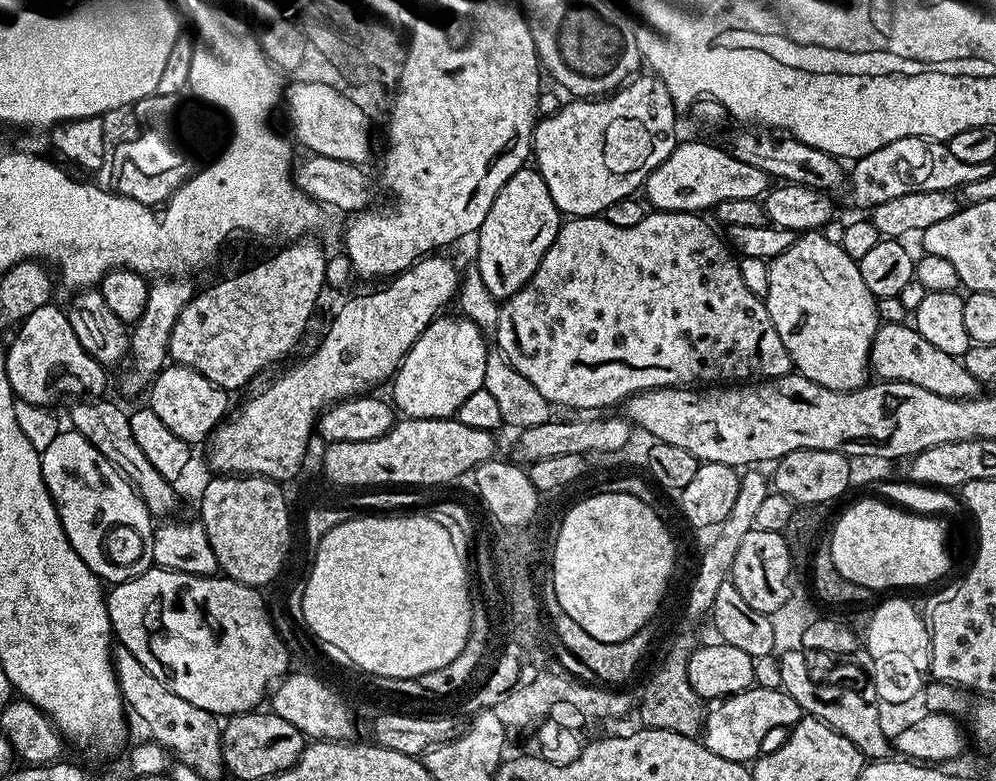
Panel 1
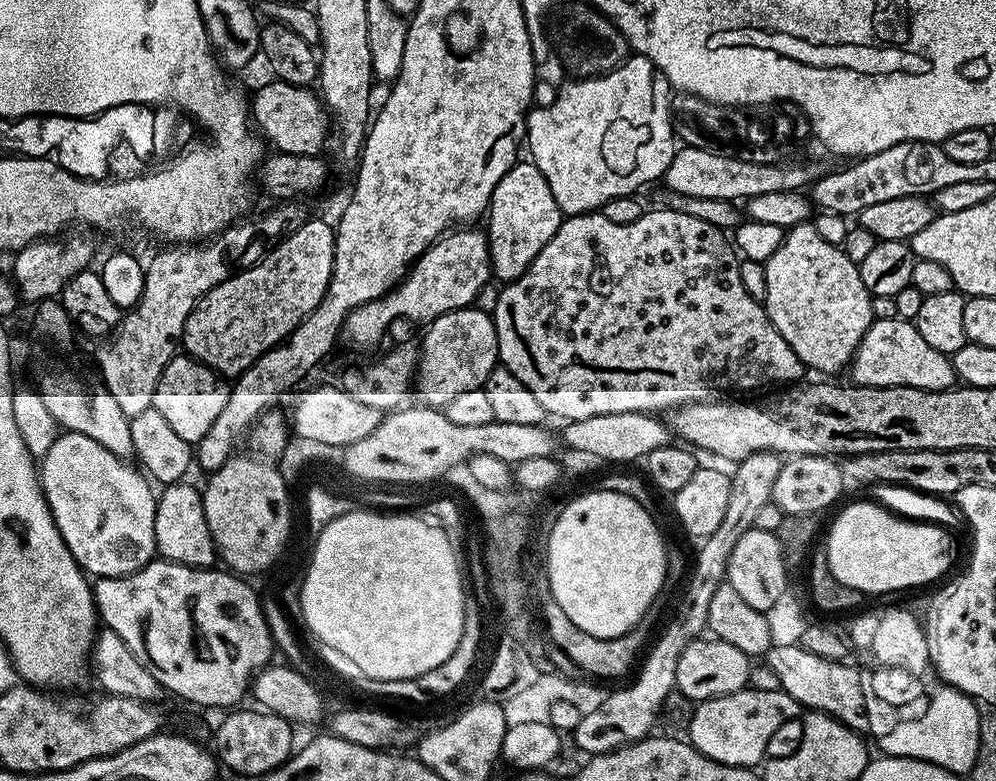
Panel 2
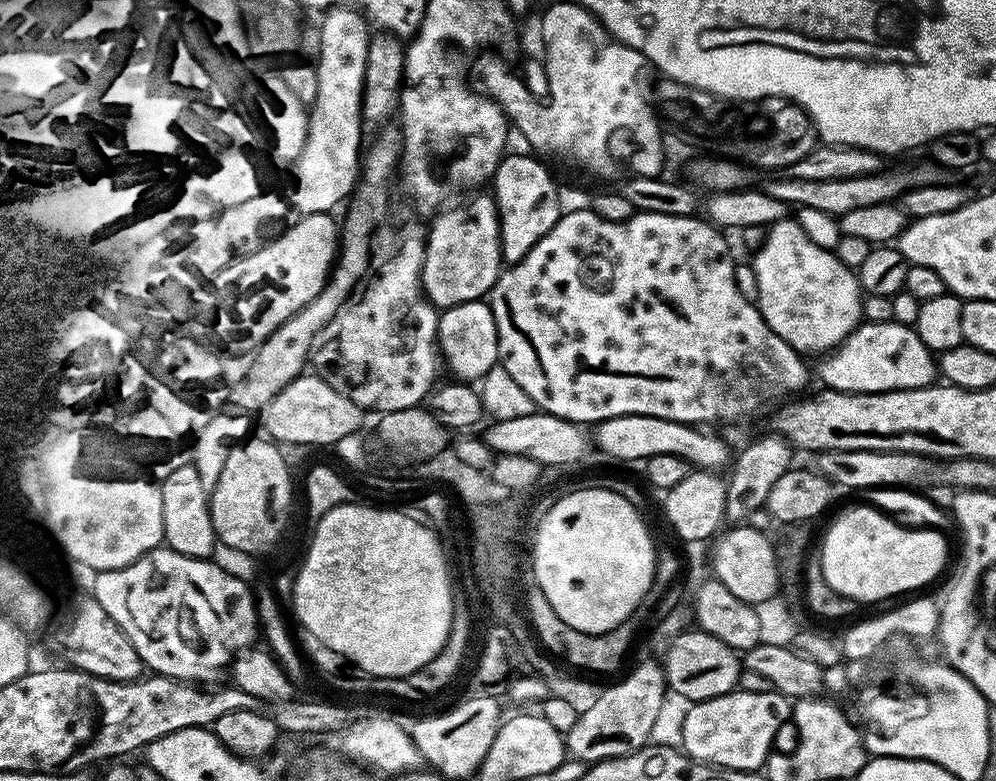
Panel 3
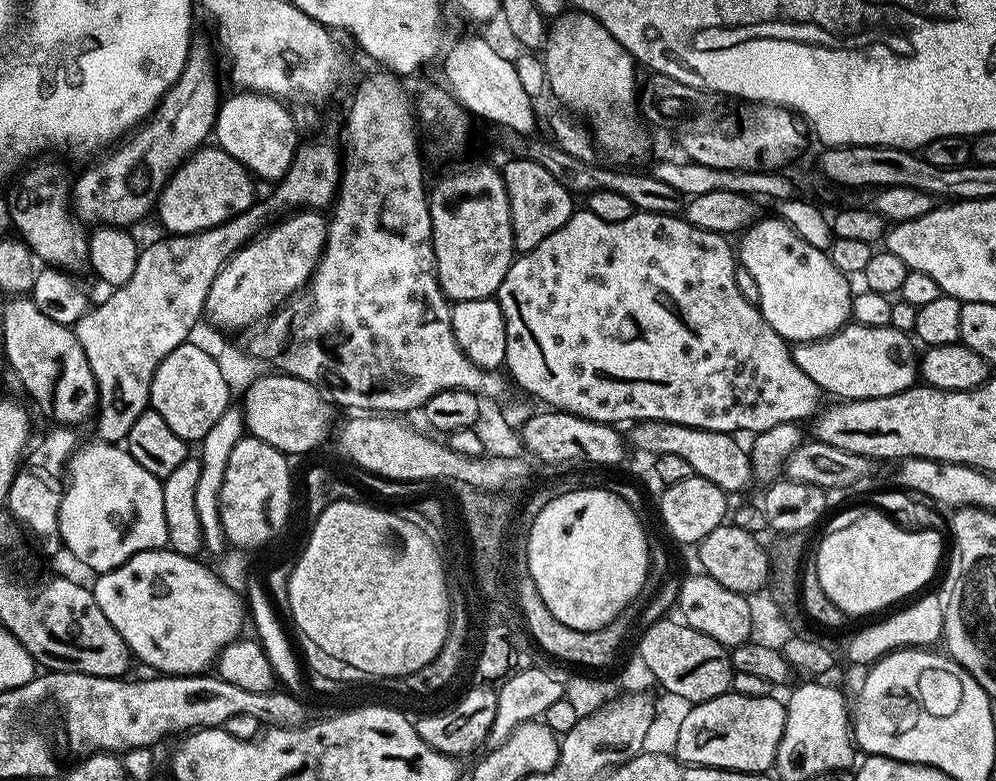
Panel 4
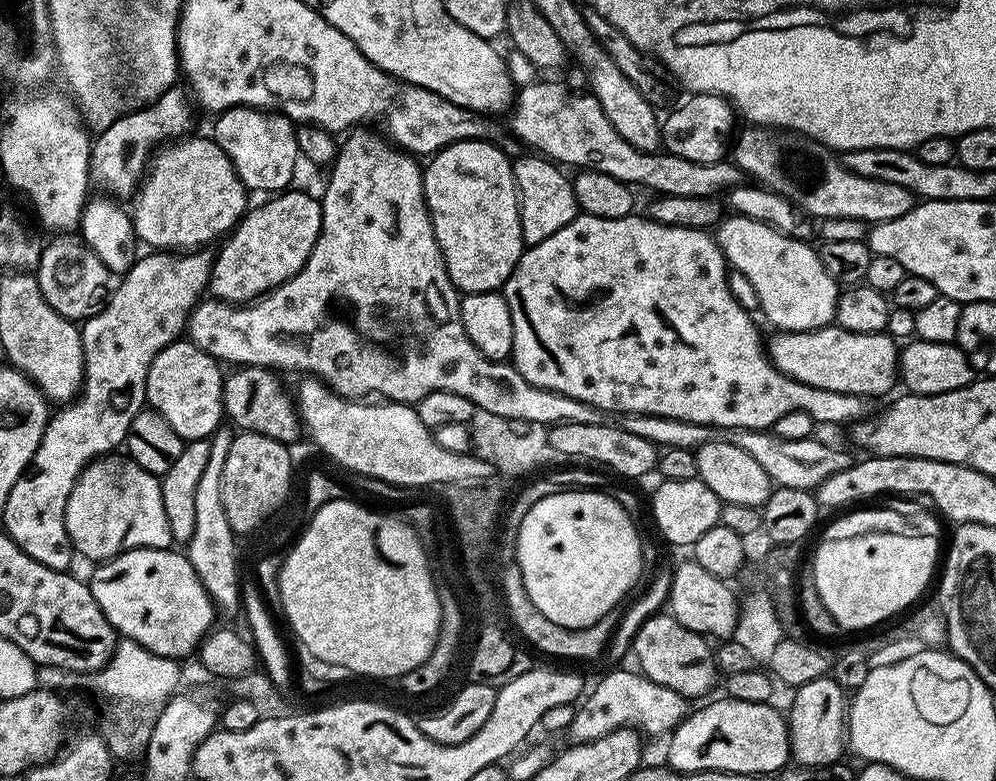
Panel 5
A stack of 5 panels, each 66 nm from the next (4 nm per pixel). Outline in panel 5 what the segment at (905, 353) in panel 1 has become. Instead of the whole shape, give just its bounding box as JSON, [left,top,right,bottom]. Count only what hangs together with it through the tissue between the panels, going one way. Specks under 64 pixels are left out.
[766,326,900,398]

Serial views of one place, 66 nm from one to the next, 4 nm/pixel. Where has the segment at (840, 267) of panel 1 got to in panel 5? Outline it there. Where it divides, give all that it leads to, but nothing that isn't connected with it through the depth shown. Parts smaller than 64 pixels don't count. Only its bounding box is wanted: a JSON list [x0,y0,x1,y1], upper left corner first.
[714,214,842,332]

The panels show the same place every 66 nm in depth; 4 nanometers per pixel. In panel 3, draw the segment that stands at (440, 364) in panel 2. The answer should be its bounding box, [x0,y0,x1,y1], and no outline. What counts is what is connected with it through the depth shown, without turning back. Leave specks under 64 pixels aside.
[439,300,500,382]

